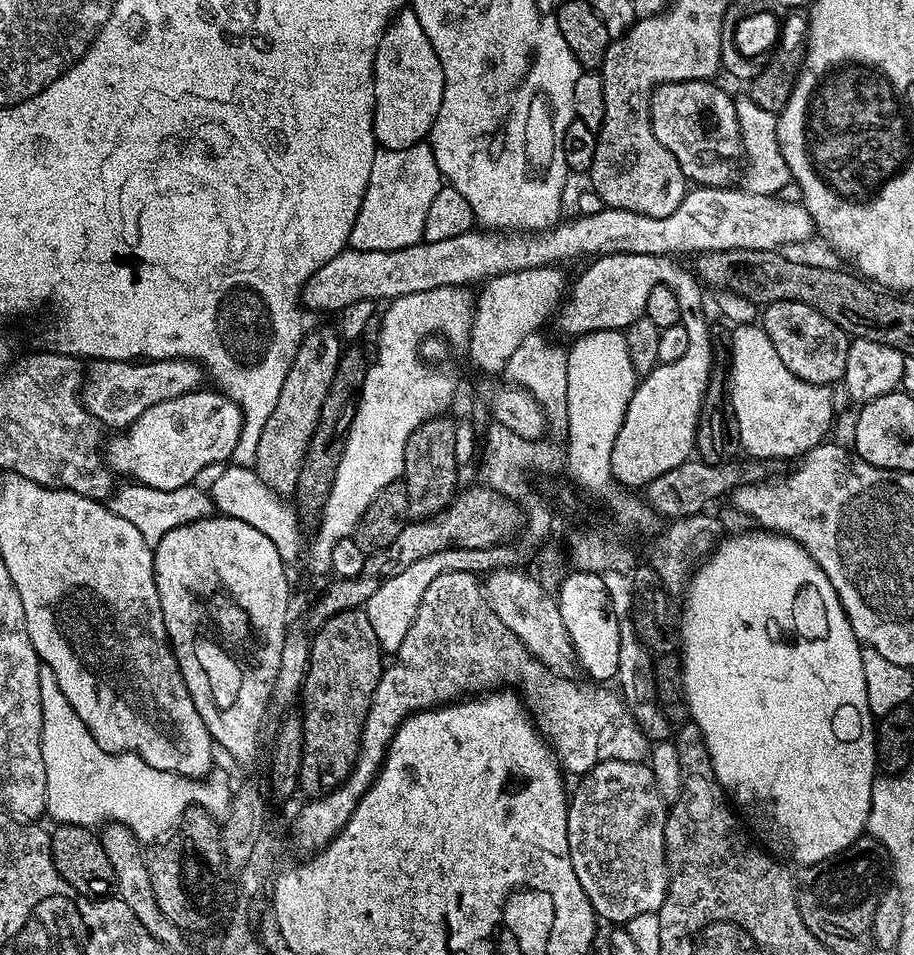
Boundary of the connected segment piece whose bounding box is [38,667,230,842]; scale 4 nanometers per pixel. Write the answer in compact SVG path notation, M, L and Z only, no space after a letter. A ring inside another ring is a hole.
M41 667L38 674L38 690L42 696L40 745L42 762L46 762L46 812L56 819L57 825L80 824L83 828L92 828L105 822L124 824L137 840L156 842L188 808L199 806L220 814L229 807L230 788L220 780L205 782L200 778L180 776L177 772L158 770L141 756L107 752L98 746L89 732L84 731L83 722L74 714L54 674L46 667ZM80 755L88 756L81 764Z

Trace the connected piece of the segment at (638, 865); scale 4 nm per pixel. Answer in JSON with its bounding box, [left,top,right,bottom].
[566,760,668,926]

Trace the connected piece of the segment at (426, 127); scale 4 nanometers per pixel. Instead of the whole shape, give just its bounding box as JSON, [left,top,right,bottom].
[374,6,444,150]

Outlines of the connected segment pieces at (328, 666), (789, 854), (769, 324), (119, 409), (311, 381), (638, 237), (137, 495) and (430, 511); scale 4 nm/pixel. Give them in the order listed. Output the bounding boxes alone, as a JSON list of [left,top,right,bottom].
[[298,608,385,798],[678,531,878,866],[762,302,850,386],[82,360,205,430],[255,327,342,497],[302,186,816,314],[110,482,214,546],[402,415,458,518]]

